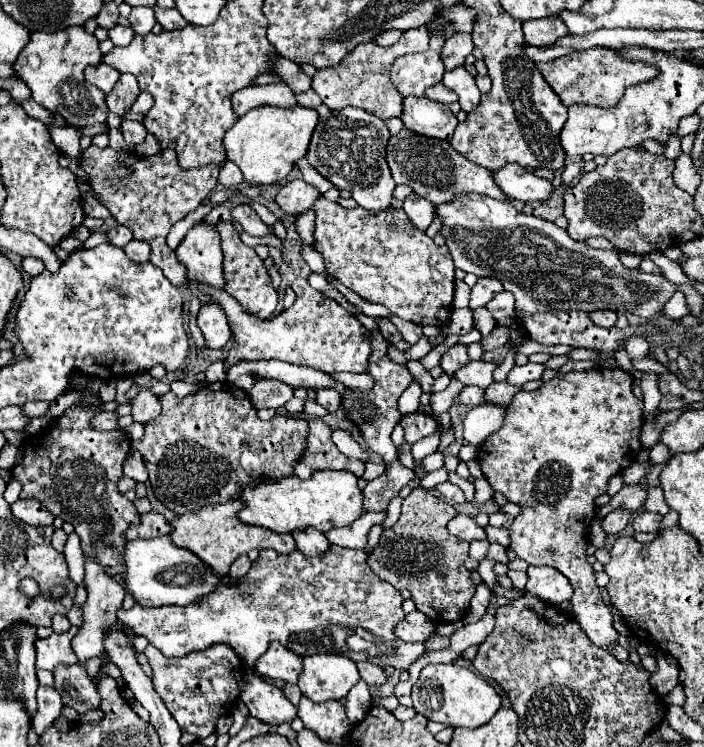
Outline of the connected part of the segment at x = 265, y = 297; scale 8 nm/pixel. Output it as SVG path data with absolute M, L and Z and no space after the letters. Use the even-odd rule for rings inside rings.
M231 222L217 224L217 230L221 234L221 248L223 248L223 274L225 274L225 288L223 290L229 296L233 296L243 306L243 310L247 310L249 314L253 314L261 320L267 320L273 314L279 296L271 284L271 278L267 274L263 260L255 254L253 248L245 246L239 240L239 234Z

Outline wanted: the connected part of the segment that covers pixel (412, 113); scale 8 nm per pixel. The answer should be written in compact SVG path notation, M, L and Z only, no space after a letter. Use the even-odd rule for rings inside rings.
M407 96L403 100L403 114L401 114L403 126L429 136L437 140L451 140L455 128L457 128L457 118L449 110L449 106L429 100L429 98L415 98Z

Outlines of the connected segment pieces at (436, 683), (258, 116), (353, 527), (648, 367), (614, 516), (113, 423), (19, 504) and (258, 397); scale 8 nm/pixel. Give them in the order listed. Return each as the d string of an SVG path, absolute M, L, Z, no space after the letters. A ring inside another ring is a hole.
M433 664L421 670L411 692L413 708L433 722L443 722L453 728L479 728L487 724L501 708L501 698L495 688L473 670L457 664Z
M269 104L253 108L243 118L239 118L225 134L227 158L241 168L249 184L255 186L275 184L293 170L297 158L303 158L307 154L307 146L317 126L317 118L319 116L315 108L313 110L303 108L299 104L291 108L269 106Z
M367 512L359 516L359 520L351 522L347 528L331 528L331 532L325 532L327 540L331 544L343 546L343 548L367 548L367 532L373 524L381 524L385 518L385 512Z
M645 358L645 360L639 360L639 362L633 362L633 366L637 370L643 370L643 372L657 372L657 374L667 372L667 368L663 364L659 364L657 360L653 360L653 358Z
M613 510L611 514L607 514L601 522L601 528L607 536L611 534L619 534L627 524L629 524L629 518L631 518L631 512L627 510Z
M99 412L91 422L95 430L119 430L119 418L115 412Z
M17 500L11 506L11 512L17 520L23 520L29 526L51 526L53 514L43 508L43 504L37 504L37 500Z
M259 380L259 384L251 388L249 398L255 408L281 408L293 398L293 388L279 384L279 380Z

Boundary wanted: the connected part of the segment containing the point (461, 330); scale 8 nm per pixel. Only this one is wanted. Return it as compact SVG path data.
M465 308L465 310L453 310L453 316L451 316L451 322L447 326L447 336L449 334L467 334L469 330L473 328L473 318L471 318L471 310Z

